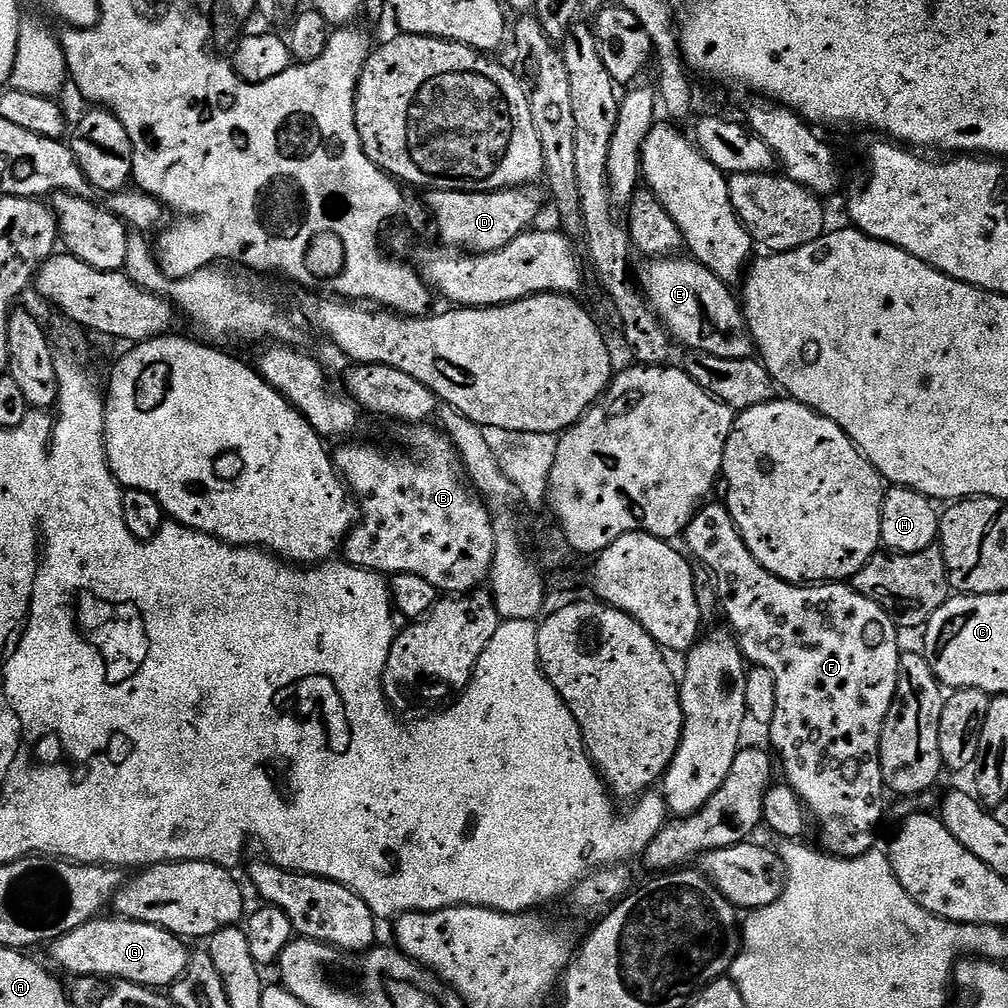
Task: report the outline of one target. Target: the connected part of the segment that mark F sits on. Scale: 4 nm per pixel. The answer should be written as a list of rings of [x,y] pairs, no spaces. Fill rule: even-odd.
[[[723,503],[710,504],[701,507],[693,516],[682,533],[682,540],[688,543],[689,549],[687,548],[687,551],[694,557],[695,563],[704,564],[706,570],[710,570],[710,574],[716,580],[716,599],[722,609],[723,619],[724,616],[728,619],[729,625],[727,624],[727,627],[736,637],[736,643],[739,644],[745,661],[749,665],[765,668],[770,670],[770,674],[774,674],[774,682],[778,690],[778,702],[774,710],[770,731],[772,731],[772,744],[776,747],[777,753],[775,752],[775,755],[778,760],[778,755],[780,755],[780,760],[784,763],[783,779],[798,794],[801,804],[804,805],[809,817],[814,821],[814,828],[820,831],[819,847],[823,851],[830,856],[843,856],[845,860],[871,852],[877,847],[876,831],[879,830],[880,819],[884,816],[886,789],[882,778],[882,766],[880,765],[880,735],[882,734],[882,726],[886,722],[886,714],[896,697],[896,687],[898,686],[898,662],[902,651],[900,640],[896,637],[898,626],[884,613],[882,606],[878,606],[847,583],[821,582],[815,586],[801,586],[787,584],[774,574],[770,574],[757,562],[754,554],[750,554],[750,550],[744,539],[741,538],[740,531],[736,529],[734,518],[728,513],[727,507]]]

